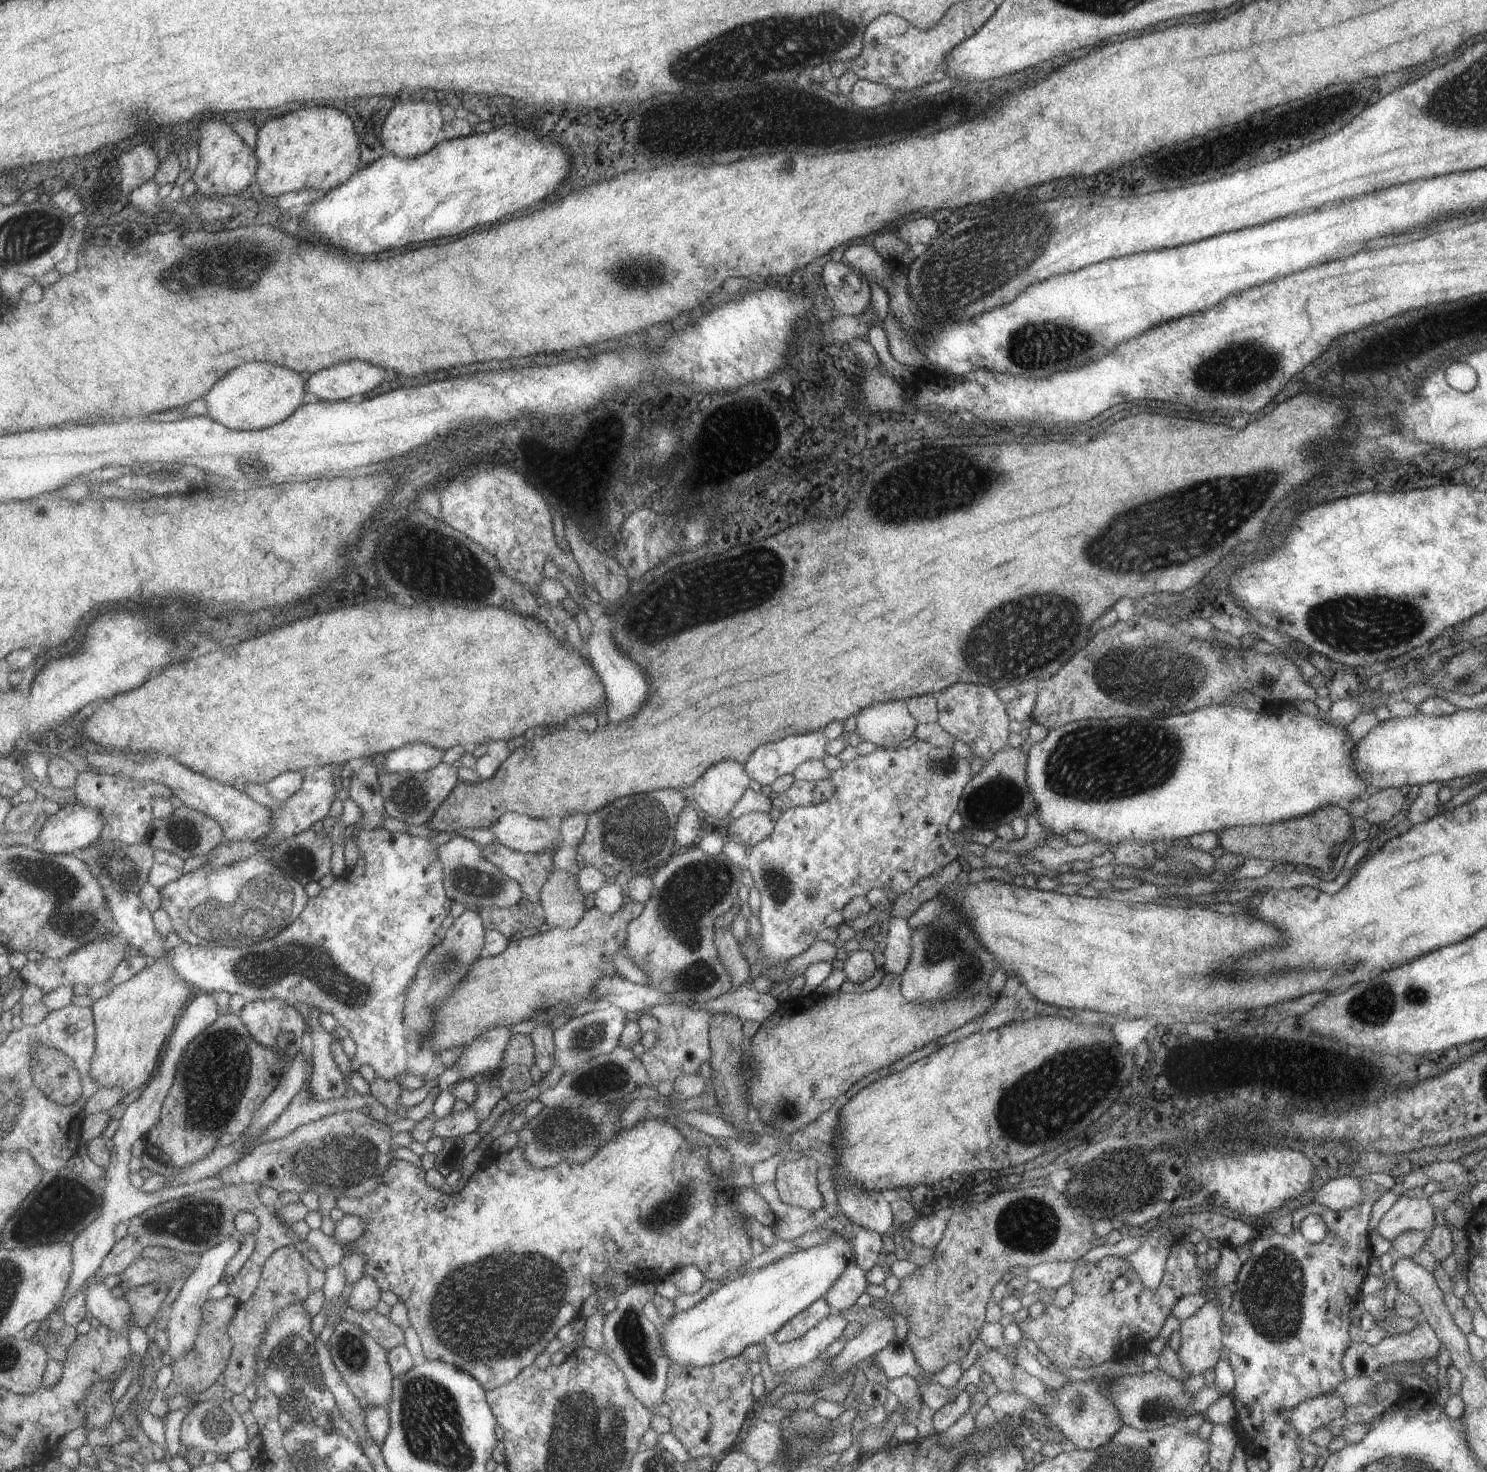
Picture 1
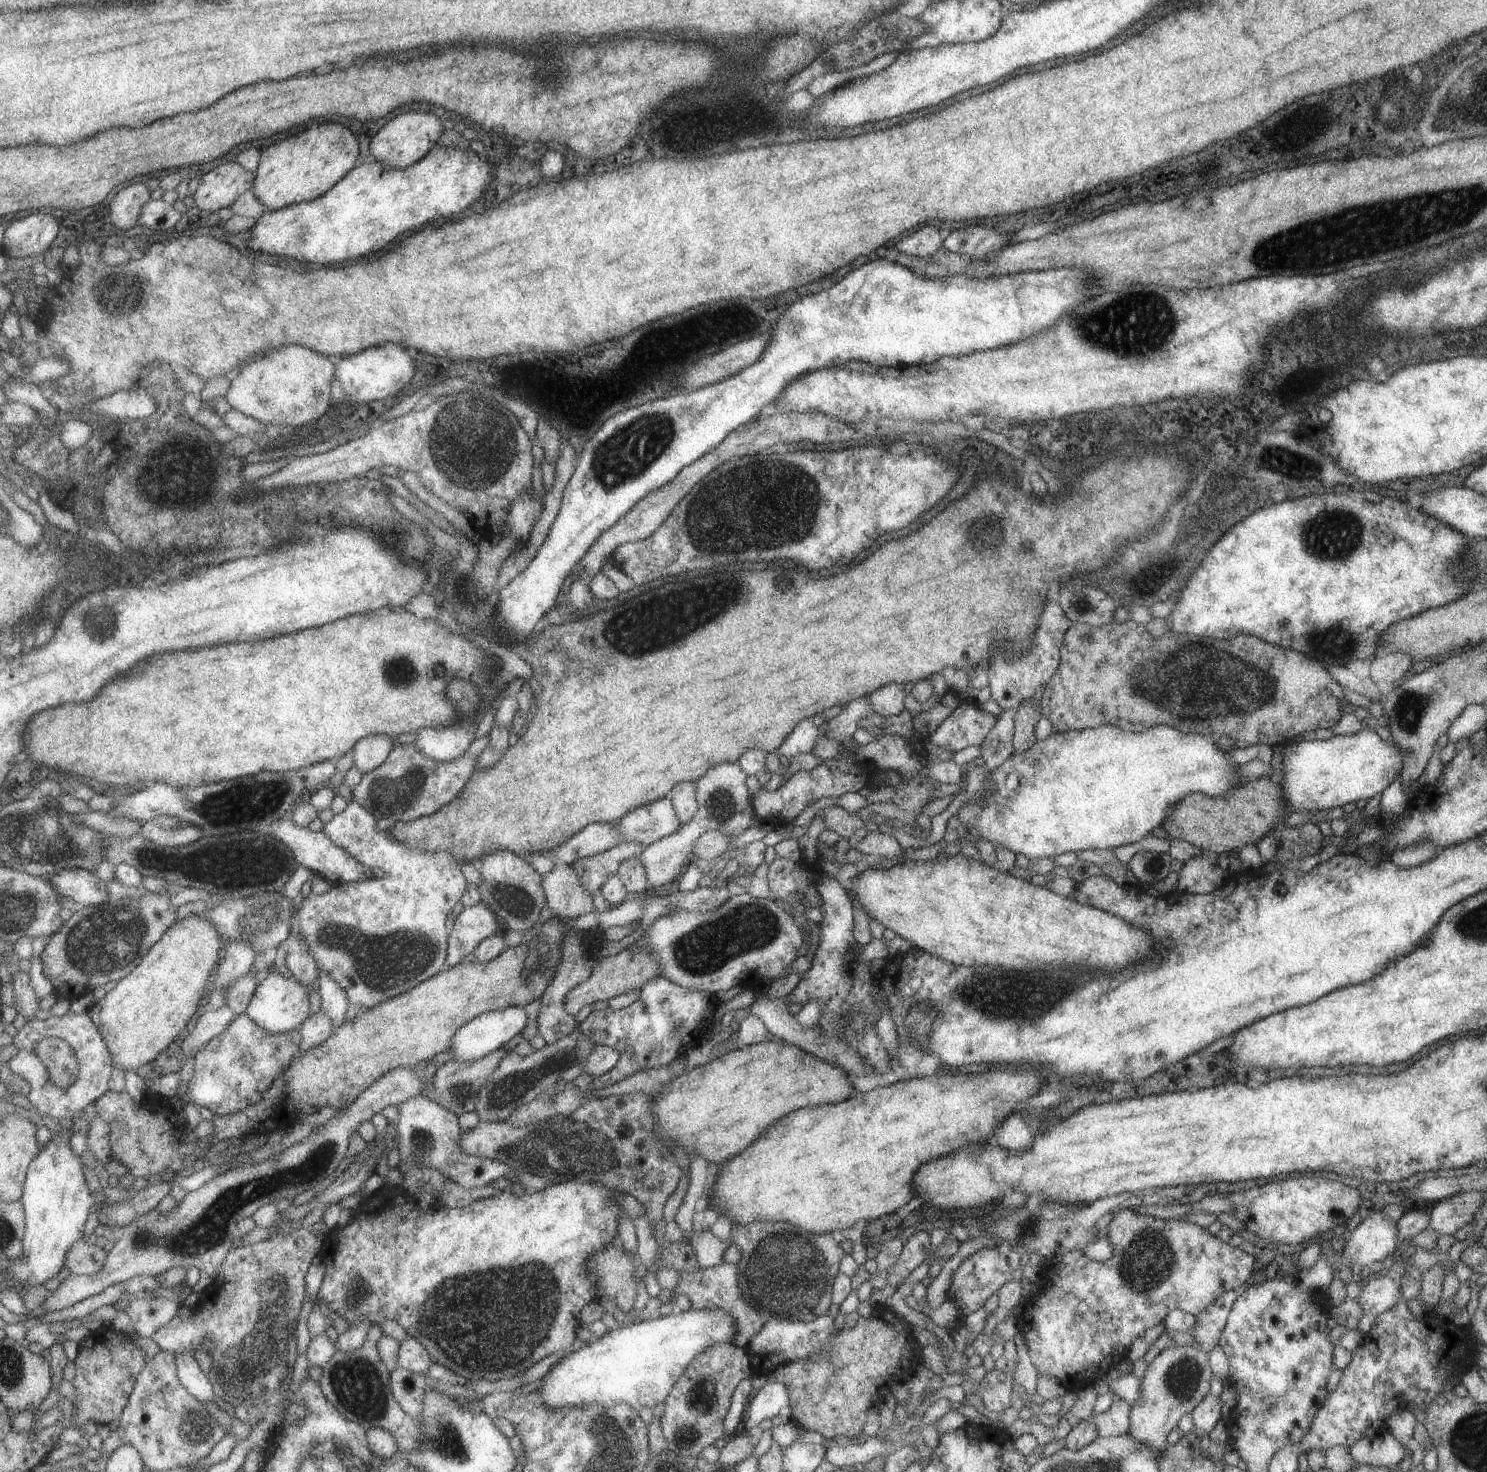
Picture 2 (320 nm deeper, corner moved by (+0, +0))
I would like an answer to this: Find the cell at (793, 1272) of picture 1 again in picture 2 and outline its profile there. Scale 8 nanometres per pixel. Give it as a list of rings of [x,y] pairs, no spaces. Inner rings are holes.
[[[699,1309],[698,1311],[681,1311],[677,1315],[654,1316],[641,1323],[623,1324],[608,1330],[601,1337],[593,1337],[589,1343],[581,1348],[562,1356],[545,1373],[532,1389],[539,1393],[540,1402],[551,1411],[558,1409],[581,1408],[583,1404],[605,1404],[613,1406],[617,1402],[625,1402],[633,1410],[641,1406],[652,1409],[659,1402],[664,1403],[673,1384],[686,1364],[705,1347],[718,1342],[728,1342],[735,1334],[735,1323],[732,1318],[720,1309]]]

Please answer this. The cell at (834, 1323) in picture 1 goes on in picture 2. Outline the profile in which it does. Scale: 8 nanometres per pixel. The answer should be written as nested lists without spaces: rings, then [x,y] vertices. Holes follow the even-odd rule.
[[[768,1382],[765,1386],[753,1391],[748,1397],[740,1421],[743,1429],[749,1433],[756,1433],[762,1420],[778,1416],[779,1410],[788,1406],[789,1398],[783,1382]]]

